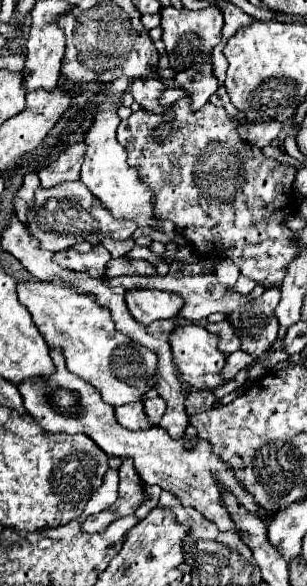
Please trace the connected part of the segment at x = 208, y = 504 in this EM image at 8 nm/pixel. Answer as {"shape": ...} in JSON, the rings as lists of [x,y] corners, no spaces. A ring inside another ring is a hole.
{"shape":[[[49,347],[49,353],[51,353],[51,359],[55,363],[55,373],[45,377],[45,379],[25,379],[25,383],[21,383],[19,393],[25,401],[25,409],[29,415],[33,415],[33,419],[37,419],[37,423],[49,431],[49,433],[69,433],[69,435],[77,435],[77,433],[85,433],[89,435],[107,455],[111,457],[129,457],[135,461],[135,469],[139,471],[141,479],[145,481],[145,485],[159,485],[163,491],[169,491],[173,493],[183,507],[193,507],[197,511],[201,511],[209,521],[213,521],[221,531],[227,531],[227,529],[233,529],[235,523],[231,521],[229,513],[225,511],[225,507],[221,505],[221,491],[219,487],[225,485],[231,489],[231,493],[239,499],[239,503],[251,511],[251,513],[257,513],[261,519],[265,519],[265,523],[271,521],[271,515],[259,507],[253,497],[243,491],[233,475],[233,471],[221,461],[219,455],[215,455],[209,447],[209,443],[205,443],[203,439],[195,439],[195,449],[187,451],[185,449],[185,443],[187,439],[171,439],[169,433],[161,427],[151,427],[151,429],[145,429],[145,431],[129,431],[125,427],[121,427],[115,419],[115,413],[113,413],[113,407],[107,405],[103,399],[101,399],[101,393],[85,383],[83,379],[79,379],[77,375],[69,373],[67,367],[65,367],[65,357],[63,357],[63,351],[59,347]],[[57,389],[65,389],[65,391],[75,391],[77,393],[77,399],[79,399],[79,405],[83,407],[81,413],[77,415],[65,415],[61,411],[57,411],[53,405],[49,405],[49,395]]]}

